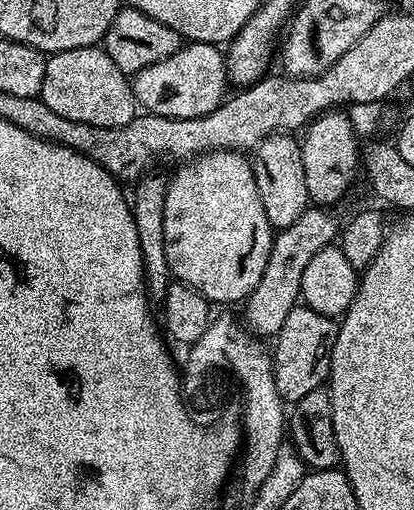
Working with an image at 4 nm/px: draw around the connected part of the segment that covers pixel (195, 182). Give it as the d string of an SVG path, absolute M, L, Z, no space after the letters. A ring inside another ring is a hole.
M207 150L175 169L176 175L168 178L166 220L162 220L166 260L172 269L173 279L193 286L213 304L243 303L258 280L262 280L262 272L266 272L266 260L274 237L274 228L266 220L266 212L258 196L251 161L239 150Z

